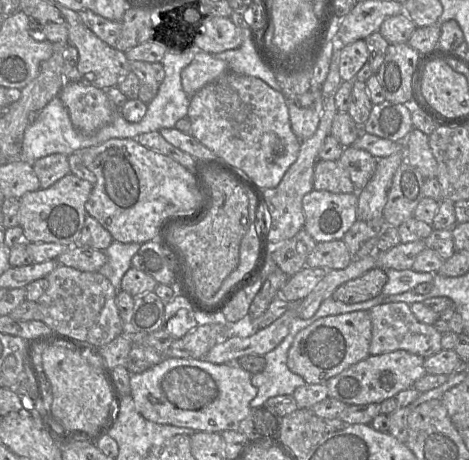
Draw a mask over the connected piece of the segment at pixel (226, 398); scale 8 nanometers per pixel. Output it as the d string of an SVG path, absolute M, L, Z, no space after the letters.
M164 357L159 364L145 372L131 374L130 395L137 412L156 424L190 428L195 432L238 431L240 422L250 412L250 401L257 394L257 389L251 383L251 375L237 363L214 364L205 359Z

